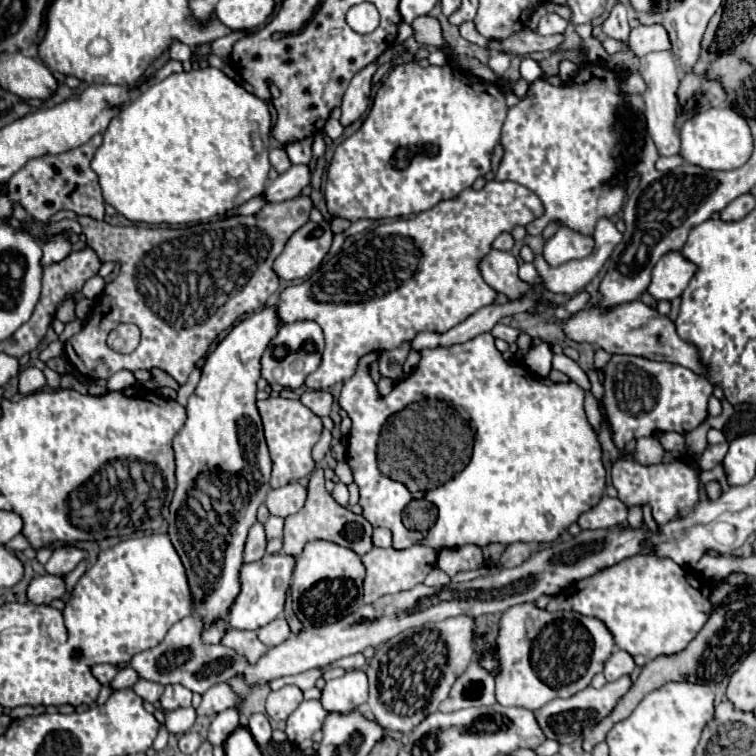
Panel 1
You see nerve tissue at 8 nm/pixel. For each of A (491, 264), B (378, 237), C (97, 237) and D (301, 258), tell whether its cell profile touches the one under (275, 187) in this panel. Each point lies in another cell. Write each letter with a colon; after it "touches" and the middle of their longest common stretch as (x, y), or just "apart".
A: apart
B: apart
C: touches (284, 200)
D: apart

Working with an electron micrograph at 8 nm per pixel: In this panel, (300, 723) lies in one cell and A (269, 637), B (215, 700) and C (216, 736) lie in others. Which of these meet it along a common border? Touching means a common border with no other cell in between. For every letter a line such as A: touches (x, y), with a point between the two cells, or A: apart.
A: apart
B: apart
C: apart

